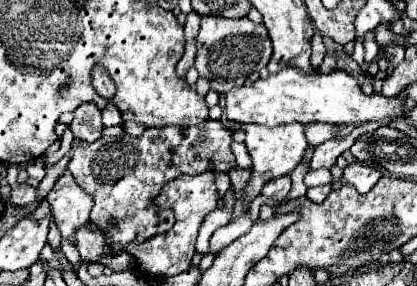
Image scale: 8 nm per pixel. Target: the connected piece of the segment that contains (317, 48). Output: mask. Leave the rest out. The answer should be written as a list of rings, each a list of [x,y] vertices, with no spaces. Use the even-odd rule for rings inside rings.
[[[314,34],[314,38],[312,38],[312,58],[310,58],[312,60],[312,66],[314,68],[320,68],[324,56],[326,56],[326,48],[324,48],[322,36],[320,34]]]

